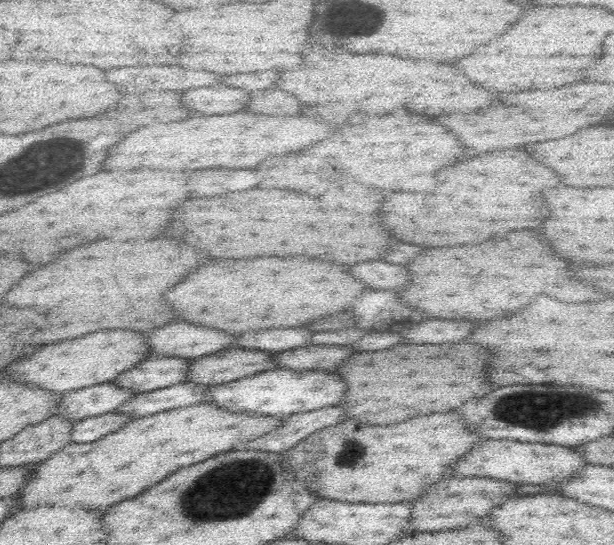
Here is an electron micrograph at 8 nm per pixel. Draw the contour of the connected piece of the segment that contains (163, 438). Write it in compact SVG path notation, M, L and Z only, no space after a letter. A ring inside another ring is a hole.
M211 402L143 416L89 445L69 443L51 459L39 463L21 493L21 509L57 503L83 509L105 509L117 505L117 501L141 495L149 485L163 481L177 469L197 465L217 453L247 449L249 441L281 425L281 416L234 412Z

